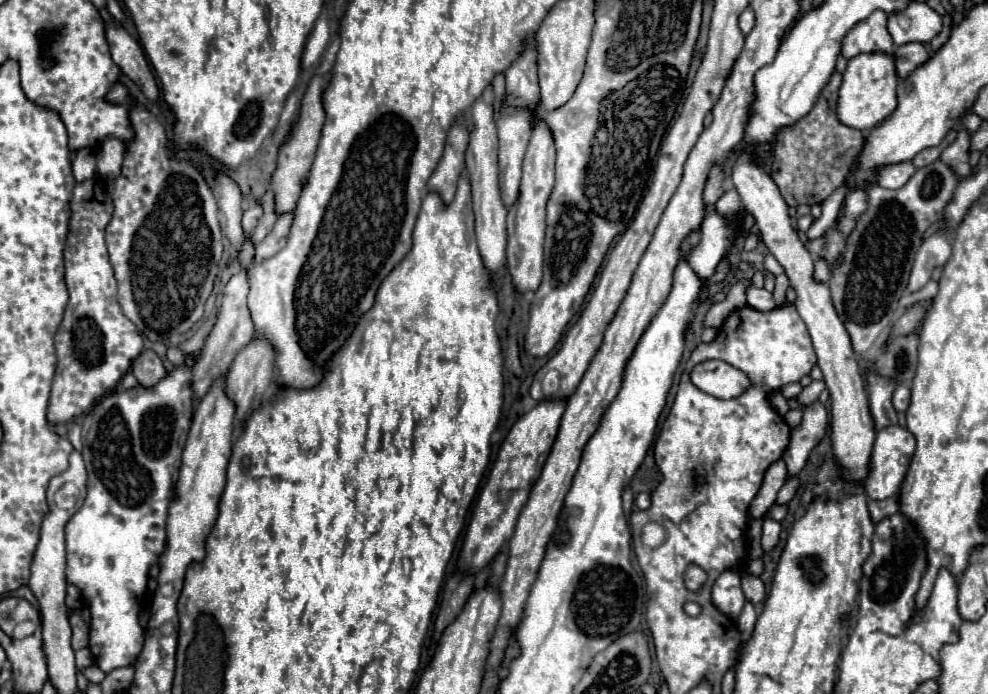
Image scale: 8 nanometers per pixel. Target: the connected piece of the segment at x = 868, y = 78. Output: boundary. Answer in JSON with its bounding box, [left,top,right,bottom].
[837,53,897,131]

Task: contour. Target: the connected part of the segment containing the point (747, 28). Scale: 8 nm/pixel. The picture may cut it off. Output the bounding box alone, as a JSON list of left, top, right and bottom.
[739,7,755,35]

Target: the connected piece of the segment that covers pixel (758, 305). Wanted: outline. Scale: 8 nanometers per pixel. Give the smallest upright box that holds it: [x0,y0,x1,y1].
[747,285,777,311]

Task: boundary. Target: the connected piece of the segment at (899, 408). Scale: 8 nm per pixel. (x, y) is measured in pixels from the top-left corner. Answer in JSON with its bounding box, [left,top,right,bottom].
[893,385,911,413]

